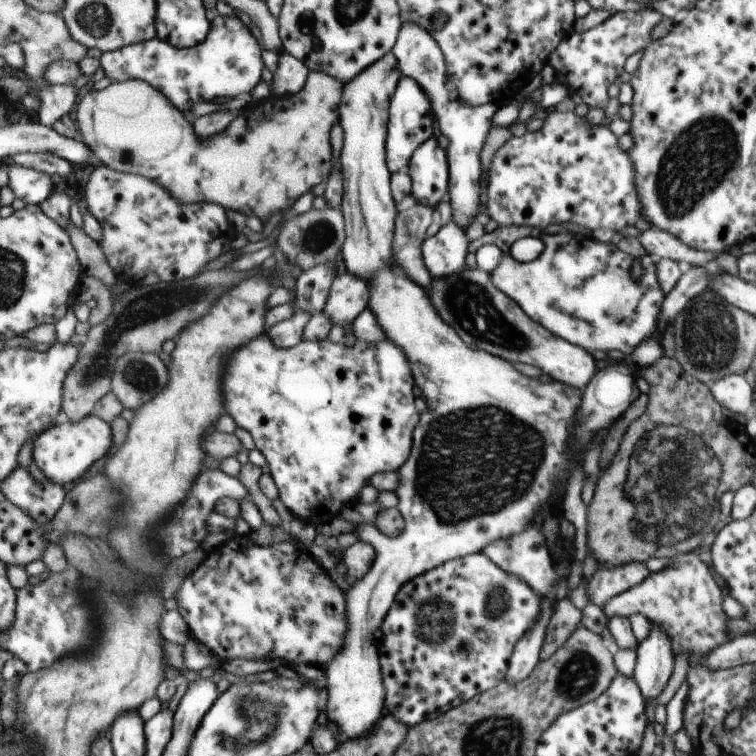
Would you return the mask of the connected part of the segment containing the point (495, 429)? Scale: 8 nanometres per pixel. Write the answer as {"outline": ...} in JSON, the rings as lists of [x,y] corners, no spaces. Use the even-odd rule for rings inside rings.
{"outline":[[[385,53],[373,64],[363,69],[357,77],[343,84],[341,98],[342,149],[340,167],[343,192],[339,210],[344,218],[345,240],[340,256],[345,272],[365,281],[369,288],[366,307],[375,317],[384,338],[398,346],[405,354],[414,375],[415,386],[420,390],[419,398],[425,414],[419,418],[419,430],[415,430],[415,450],[411,458],[397,469],[396,509],[402,514],[405,528],[395,538],[381,534],[371,523],[355,523],[353,534],[369,543],[375,556],[370,569],[361,580],[350,582],[345,593],[347,630],[342,649],[327,663],[324,686],[327,691],[326,718],[338,726],[341,739],[365,737],[373,732],[385,710],[385,688],[380,670],[378,650],[372,634],[381,625],[383,617],[394,602],[397,592],[410,581],[445,561],[481,552],[490,542],[509,537],[513,532],[522,532],[533,520],[535,510],[547,500],[551,488],[565,480],[567,472],[575,466],[567,462],[565,442],[573,424],[573,406],[577,408],[581,392],[557,382],[539,384],[533,378],[515,372],[509,362],[495,357],[487,351],[469,350],[459,336],[447,326],[435,308],[431,306],[423,288],[409,280],[399,265],[394,262],[394,218],[393,195],[390,193],[391,172],[386,166],[385,142],[388,104],[394,93],[401,71],[394,54]]]}

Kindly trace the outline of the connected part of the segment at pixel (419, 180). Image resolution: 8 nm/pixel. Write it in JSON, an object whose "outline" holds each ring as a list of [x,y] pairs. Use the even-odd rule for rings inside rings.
{"outline":[[[436,138],[422,142],[414,150],[406,169],[410,176],[409,194],[417,203],[437,206],[449,186],[449,163],[446,150],[437,145]]]}

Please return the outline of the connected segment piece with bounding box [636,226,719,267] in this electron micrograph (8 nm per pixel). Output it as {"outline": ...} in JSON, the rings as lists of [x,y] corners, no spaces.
{"outline":[[[653,226],[647,230],[639,231],[639,236],[636,239],[644,252],[655,261],[669,259],[683,267],[710,265],[713,258],[719,254],[692,249],[679,242],[679,239],[671,236],[667,231],[659,230]]]}

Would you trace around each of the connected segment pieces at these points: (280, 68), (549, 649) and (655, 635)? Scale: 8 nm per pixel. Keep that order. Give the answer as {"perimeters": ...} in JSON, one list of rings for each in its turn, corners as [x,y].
{"perimeters":[[[[278,52],[277,70],[272,74],[271,97],[290,95],[300,91],[305,84],[309,69],[294,56]]],[[[566,598],[557,600],[546,626],[545,644],[539,653],[539,660],[549,658],[581,625],[581,611],[571,605]]],[[[651,623],[648,635],[637,645],[632,674],[644,701],[655,699],[663,690],[673,668],[674,655],[669,635]]]]}

